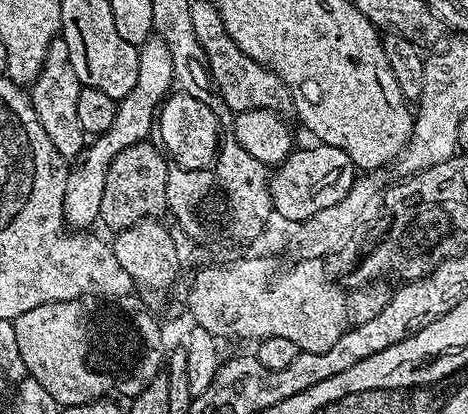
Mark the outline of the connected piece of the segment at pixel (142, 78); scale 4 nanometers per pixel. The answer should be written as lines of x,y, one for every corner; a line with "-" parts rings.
151,37
147,43
138,48
138,68
136,69
136,85
132,85
132,93
117,100
116,118
102,135
97,136
82,152
73,164
66,177
64,189
65,226
71,229
90,229
100,219
100,201
104,201
104,181
108,177
108,169
116,157
126,147
149,140
156,127
156,116
163,99
170,94
174,85
174,66
172,53
168,53
166,43
157,37

